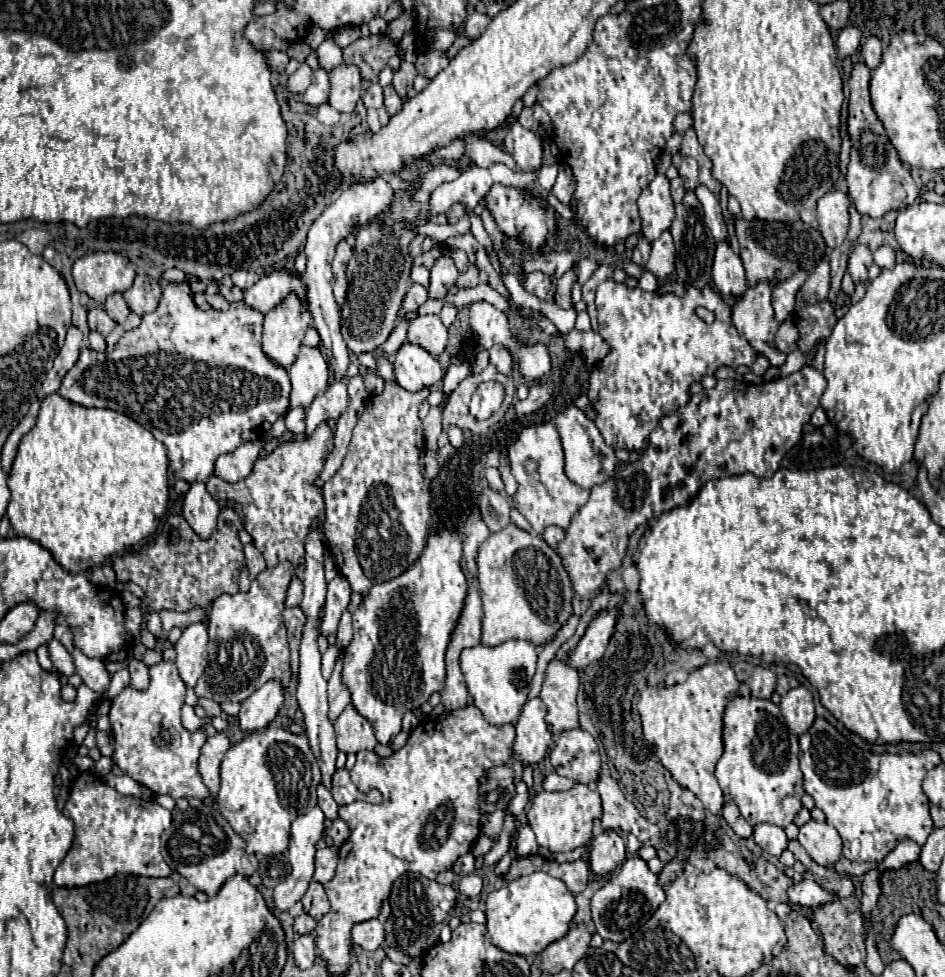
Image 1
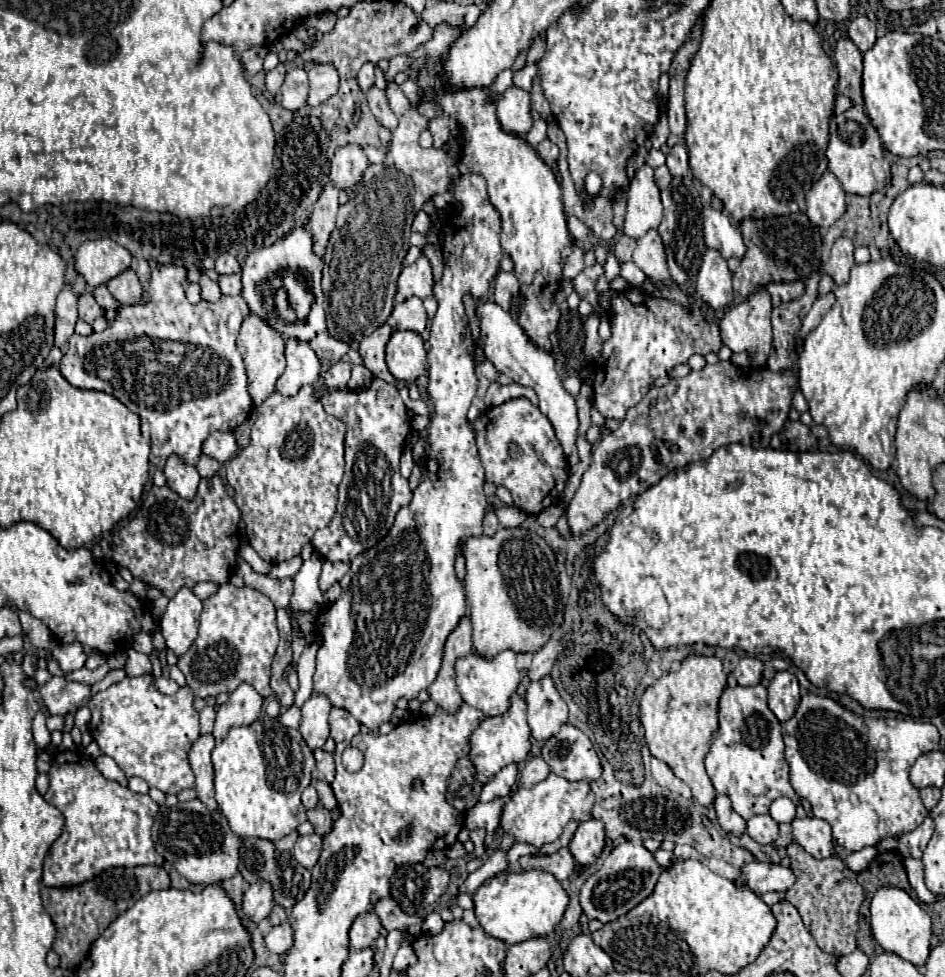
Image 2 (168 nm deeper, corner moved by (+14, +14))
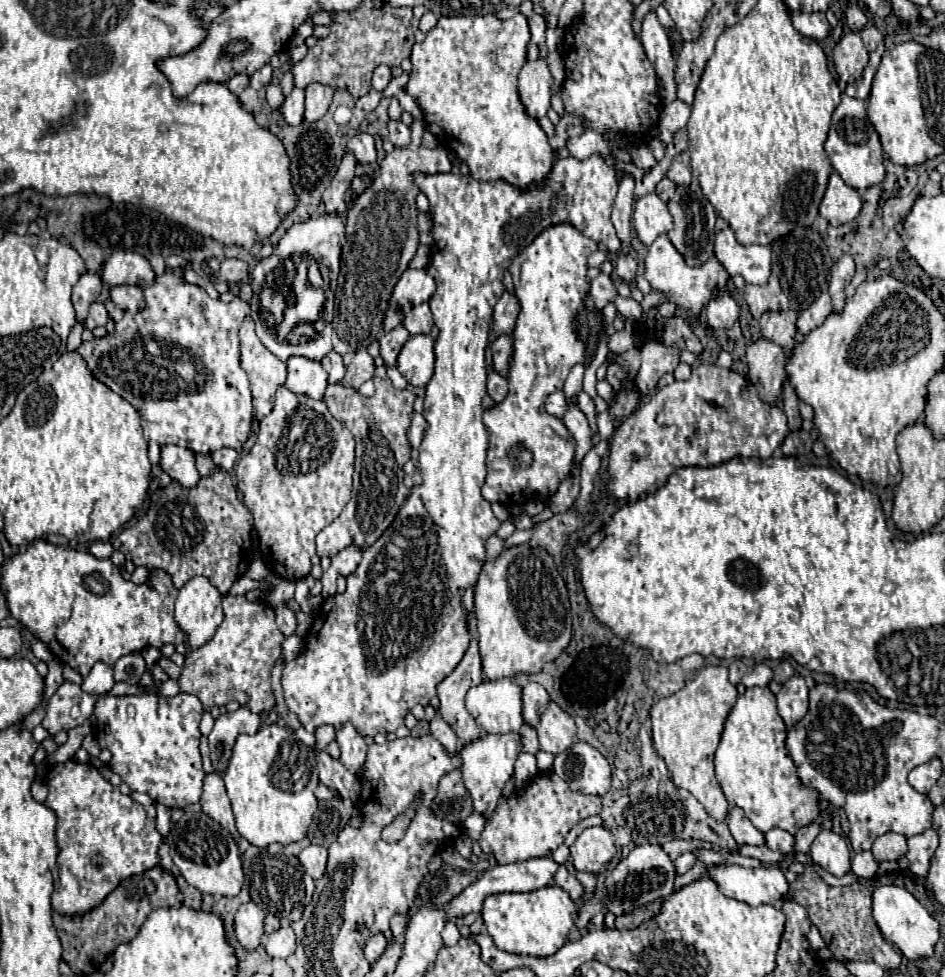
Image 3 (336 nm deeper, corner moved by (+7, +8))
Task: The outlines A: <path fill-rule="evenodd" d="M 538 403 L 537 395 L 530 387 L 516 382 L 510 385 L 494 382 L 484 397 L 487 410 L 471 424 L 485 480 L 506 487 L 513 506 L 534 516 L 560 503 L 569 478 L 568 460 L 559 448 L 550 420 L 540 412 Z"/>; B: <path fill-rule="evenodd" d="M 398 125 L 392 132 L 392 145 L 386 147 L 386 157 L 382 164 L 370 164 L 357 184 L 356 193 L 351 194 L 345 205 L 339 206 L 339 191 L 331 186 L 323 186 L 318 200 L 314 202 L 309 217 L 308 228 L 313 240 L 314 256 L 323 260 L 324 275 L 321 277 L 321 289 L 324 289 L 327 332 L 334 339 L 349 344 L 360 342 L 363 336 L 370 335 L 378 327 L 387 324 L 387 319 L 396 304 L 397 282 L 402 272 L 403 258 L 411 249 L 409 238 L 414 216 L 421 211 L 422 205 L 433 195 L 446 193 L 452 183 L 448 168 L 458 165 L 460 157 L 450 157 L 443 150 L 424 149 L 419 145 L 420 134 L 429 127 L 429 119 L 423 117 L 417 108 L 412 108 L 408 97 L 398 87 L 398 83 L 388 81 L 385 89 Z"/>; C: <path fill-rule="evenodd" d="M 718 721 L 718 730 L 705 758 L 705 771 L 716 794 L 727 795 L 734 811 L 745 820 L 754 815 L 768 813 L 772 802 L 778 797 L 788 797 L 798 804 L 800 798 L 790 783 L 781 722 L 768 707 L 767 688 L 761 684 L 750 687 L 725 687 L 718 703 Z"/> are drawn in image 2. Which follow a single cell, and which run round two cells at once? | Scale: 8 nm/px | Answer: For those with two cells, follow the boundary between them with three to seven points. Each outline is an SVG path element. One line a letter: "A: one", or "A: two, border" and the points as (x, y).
A: two, border (536, 404), (523, 396), (519, 396), (487, 409)
B: two, border (339, 206), (336, 212), (335, 226), (326, 243), (322, 258)
C: one

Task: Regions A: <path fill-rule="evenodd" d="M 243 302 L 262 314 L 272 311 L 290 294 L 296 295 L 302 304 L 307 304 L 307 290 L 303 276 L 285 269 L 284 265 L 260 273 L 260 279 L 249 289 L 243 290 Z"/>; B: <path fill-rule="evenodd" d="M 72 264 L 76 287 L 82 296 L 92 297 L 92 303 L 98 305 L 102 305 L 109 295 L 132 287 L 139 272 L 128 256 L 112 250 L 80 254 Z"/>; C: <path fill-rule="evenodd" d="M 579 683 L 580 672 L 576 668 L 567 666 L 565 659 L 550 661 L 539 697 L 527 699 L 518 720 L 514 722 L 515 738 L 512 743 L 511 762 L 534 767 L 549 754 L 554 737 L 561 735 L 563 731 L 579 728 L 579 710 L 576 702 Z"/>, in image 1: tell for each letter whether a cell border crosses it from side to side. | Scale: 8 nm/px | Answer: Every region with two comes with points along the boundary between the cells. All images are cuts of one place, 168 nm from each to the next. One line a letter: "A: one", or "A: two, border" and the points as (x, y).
A: one
B: one
C: two, border (539, 697), (546, 709), (544, 715), (545, 725), (553, 737)

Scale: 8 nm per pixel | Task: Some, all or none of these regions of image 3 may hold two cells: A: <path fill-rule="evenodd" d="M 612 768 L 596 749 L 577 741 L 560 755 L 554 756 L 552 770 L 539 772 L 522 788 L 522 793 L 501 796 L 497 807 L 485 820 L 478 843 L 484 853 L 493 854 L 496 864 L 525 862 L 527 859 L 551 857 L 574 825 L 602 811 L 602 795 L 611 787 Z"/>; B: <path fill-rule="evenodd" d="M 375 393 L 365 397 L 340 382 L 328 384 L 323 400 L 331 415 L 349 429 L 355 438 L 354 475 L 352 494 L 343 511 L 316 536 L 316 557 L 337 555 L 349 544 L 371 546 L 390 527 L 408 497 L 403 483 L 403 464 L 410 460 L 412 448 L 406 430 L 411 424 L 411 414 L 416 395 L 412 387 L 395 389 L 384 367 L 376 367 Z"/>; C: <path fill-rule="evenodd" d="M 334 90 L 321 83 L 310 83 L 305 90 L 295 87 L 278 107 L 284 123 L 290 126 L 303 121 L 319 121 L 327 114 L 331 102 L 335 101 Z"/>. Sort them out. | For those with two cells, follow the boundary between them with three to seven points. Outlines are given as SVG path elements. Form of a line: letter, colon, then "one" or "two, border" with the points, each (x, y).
A: two, border (552, 769), (566, 783), (570, 790), (601, 796)
B: one
C: two, border (305, 90), (302, 114), (304, 120)

